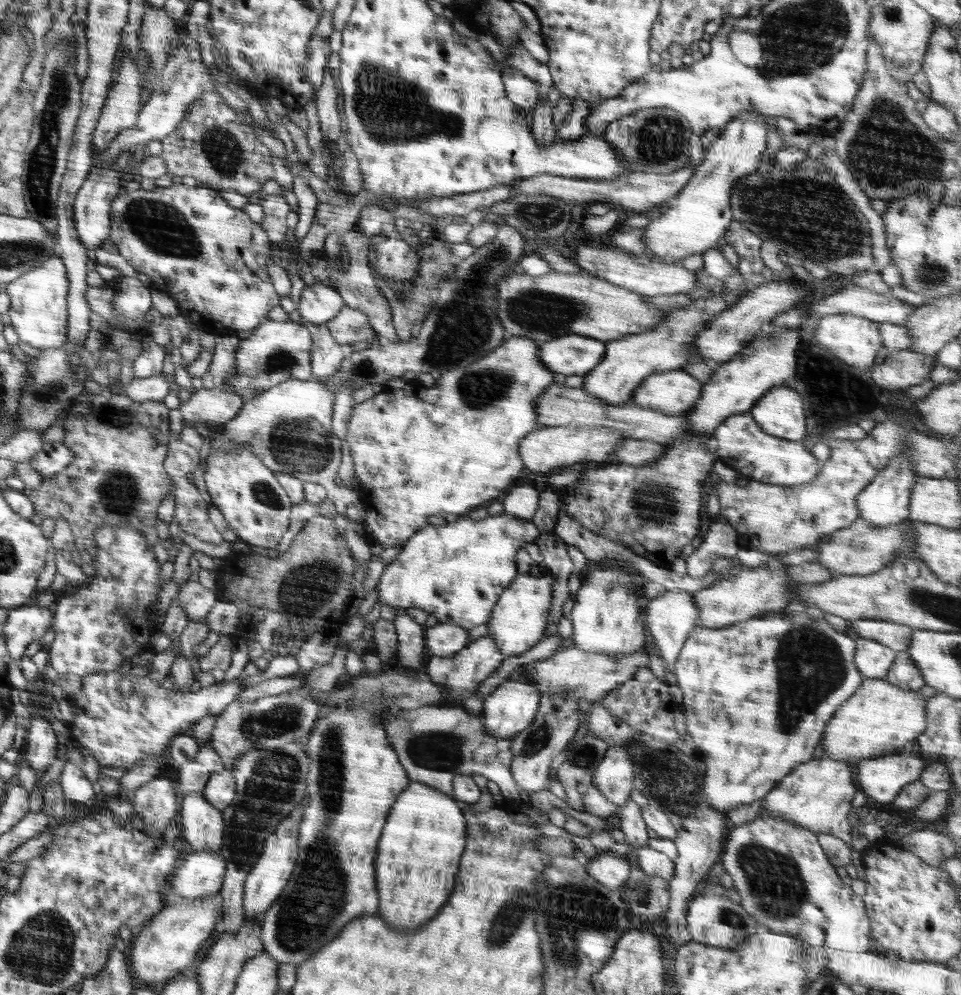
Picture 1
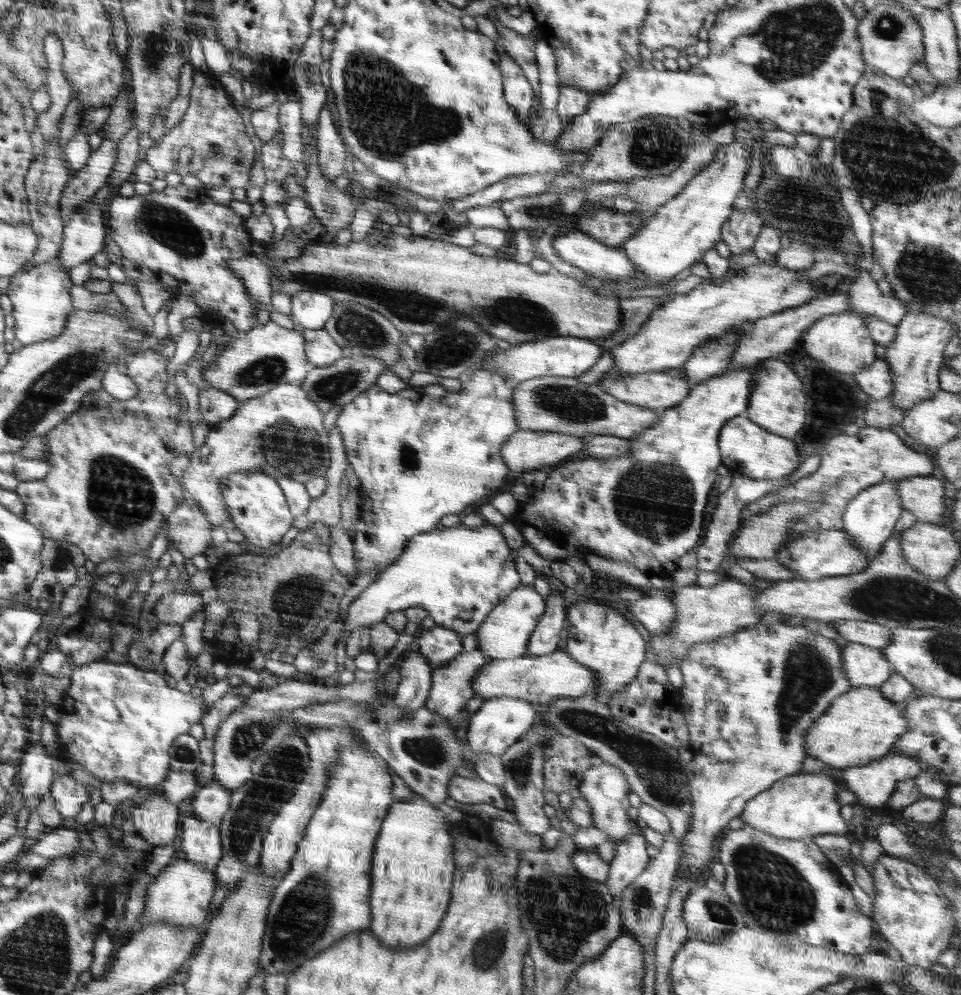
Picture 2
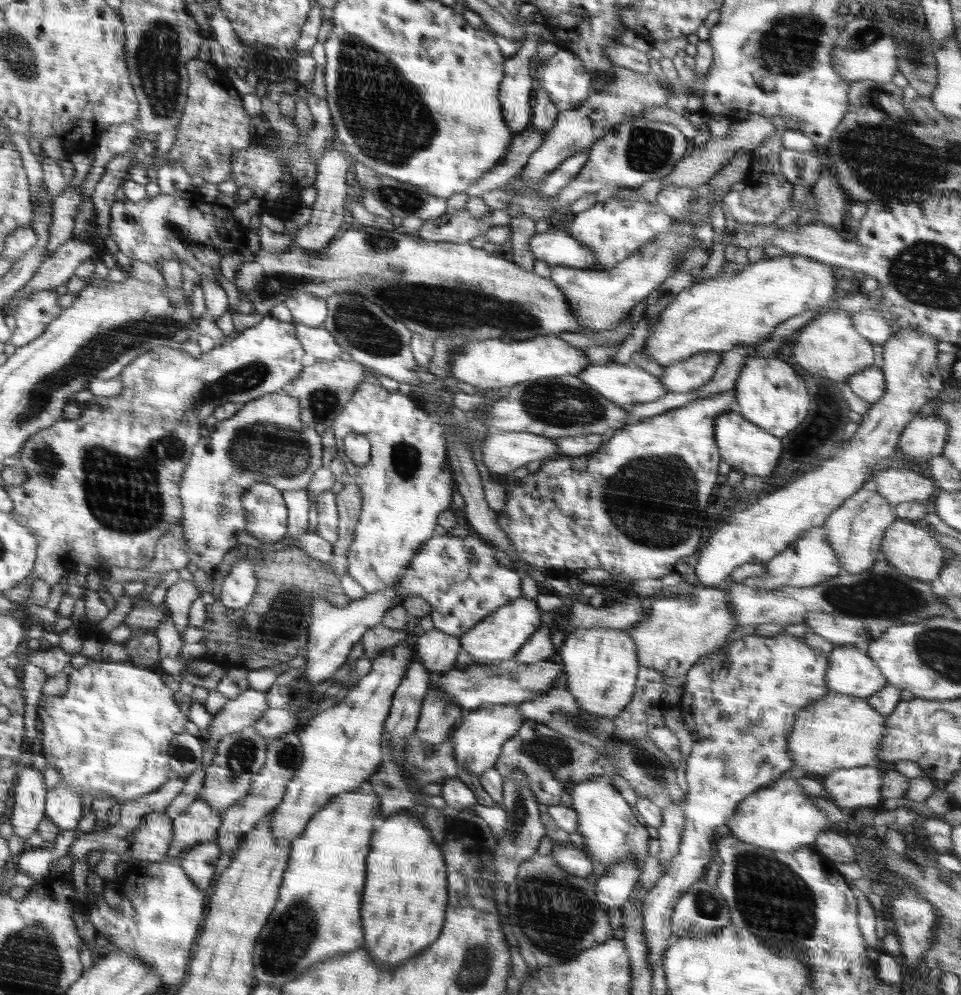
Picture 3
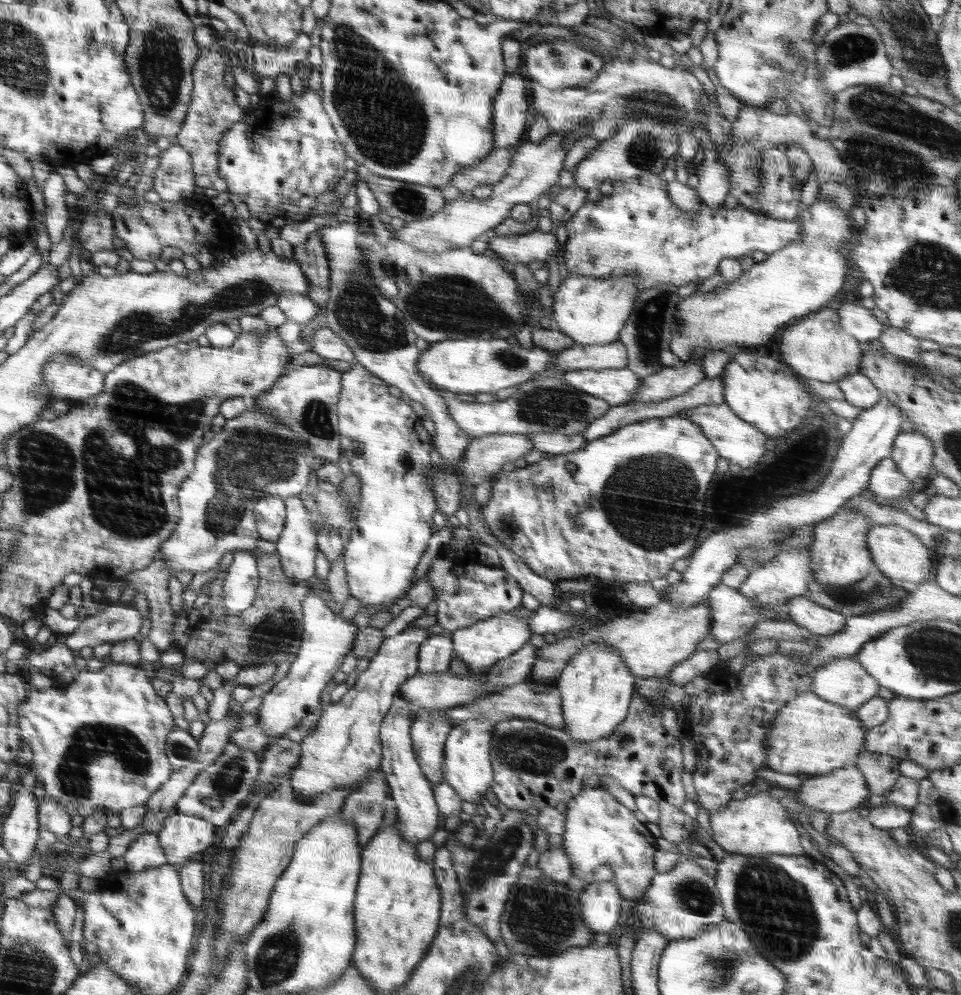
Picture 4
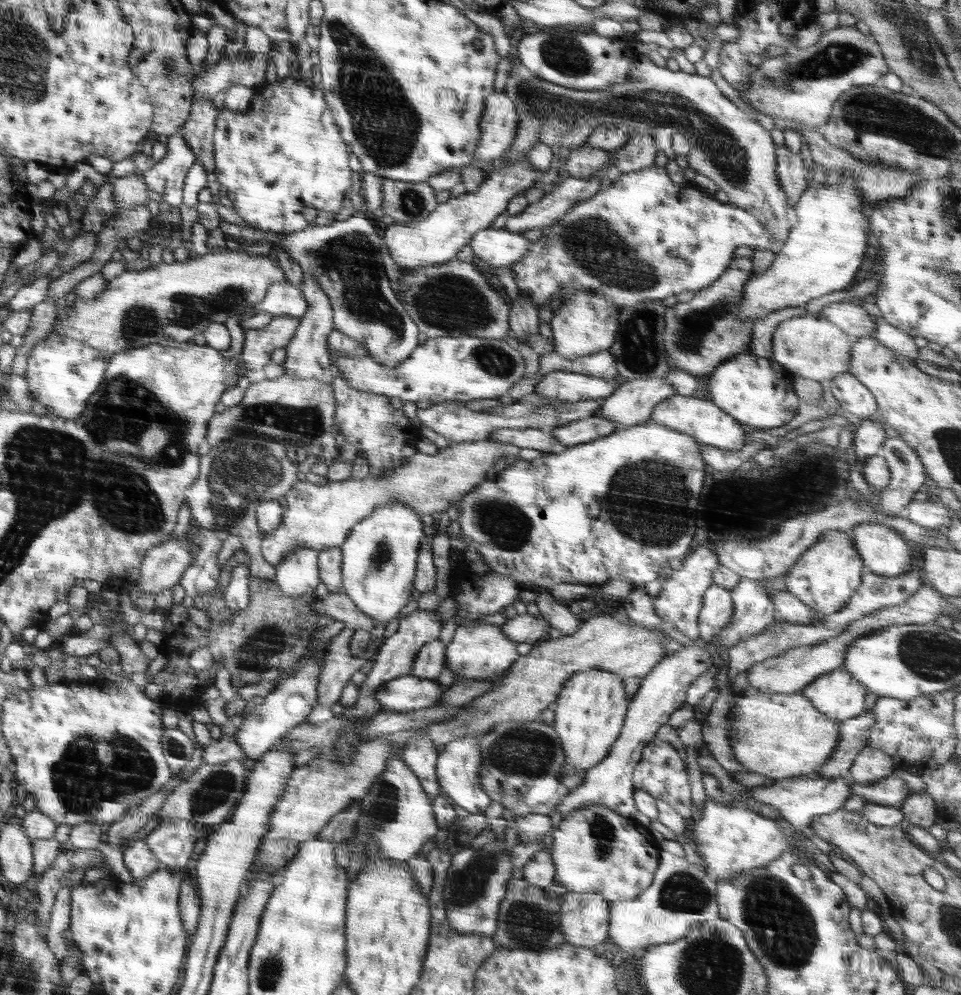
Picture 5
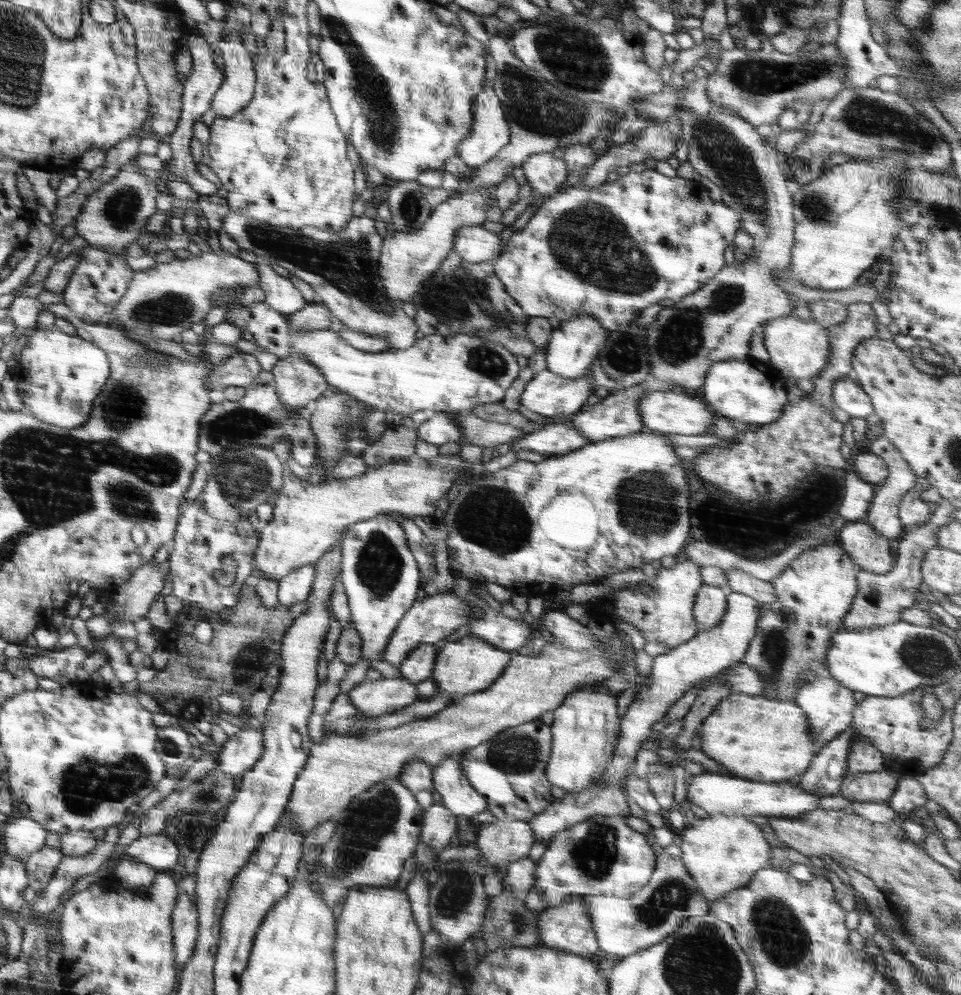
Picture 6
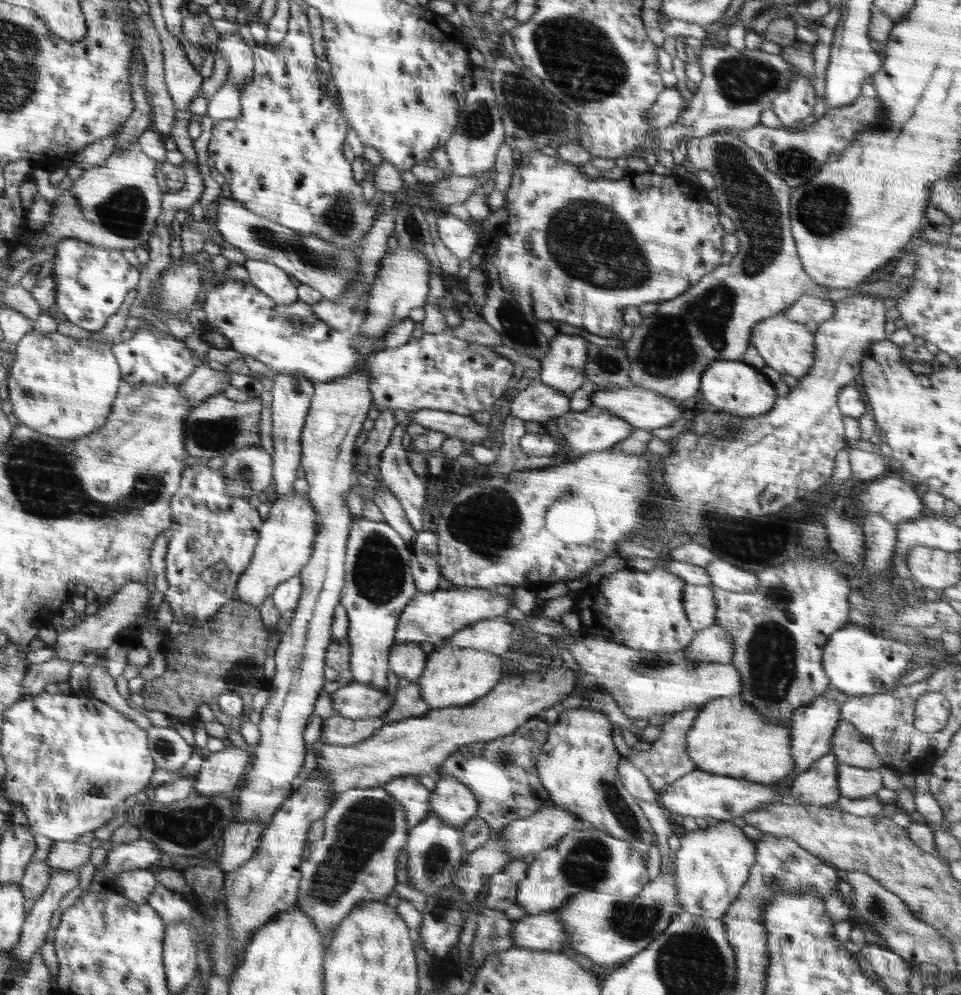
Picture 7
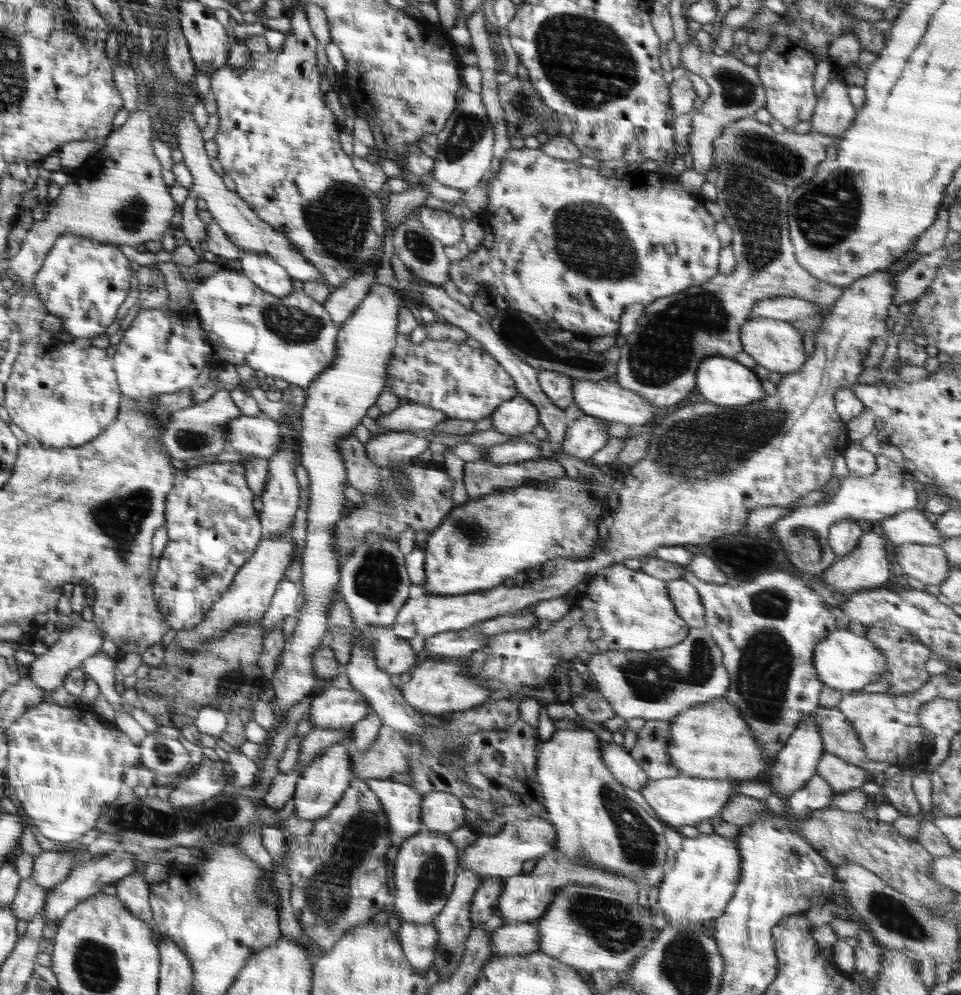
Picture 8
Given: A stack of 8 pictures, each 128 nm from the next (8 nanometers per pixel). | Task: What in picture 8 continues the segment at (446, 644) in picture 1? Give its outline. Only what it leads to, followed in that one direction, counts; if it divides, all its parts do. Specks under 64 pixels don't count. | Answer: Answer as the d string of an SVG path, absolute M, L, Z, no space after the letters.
M368 627L363 630L365 639L369 640L376 654L378 668L390 676L411 672L416 666L415 652L409 639L399 637L392 628L375 629Z

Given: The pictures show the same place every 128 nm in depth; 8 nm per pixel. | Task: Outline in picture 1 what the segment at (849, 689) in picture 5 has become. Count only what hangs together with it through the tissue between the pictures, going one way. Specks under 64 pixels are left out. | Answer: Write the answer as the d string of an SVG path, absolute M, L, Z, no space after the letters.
M859 637L856 640L854 665L863 678L885 678L897 656L897 652L880 642Z

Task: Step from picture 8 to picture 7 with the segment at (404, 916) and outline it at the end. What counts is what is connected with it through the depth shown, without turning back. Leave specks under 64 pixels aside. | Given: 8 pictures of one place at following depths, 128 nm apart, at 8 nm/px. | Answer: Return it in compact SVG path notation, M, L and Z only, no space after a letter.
M434 812L427 815L414 828L409 830L405 844L408 852L406 872L410 879L409 886L434 896L446 888L453 880L456 868L462 863L461 834L451 824L446 824Z

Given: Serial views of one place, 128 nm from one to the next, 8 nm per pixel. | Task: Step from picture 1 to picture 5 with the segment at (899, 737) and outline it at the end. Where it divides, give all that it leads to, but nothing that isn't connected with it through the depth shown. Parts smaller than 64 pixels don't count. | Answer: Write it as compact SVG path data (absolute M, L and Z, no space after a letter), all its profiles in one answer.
M802 692L791 694L759 693L754 696L741 695L737 701L736 722L732 724L732 732L727 735L735 759L751 772L758 772L774 781L786 778L813 776L821 766L829 761L833 750L837 748L837 740L841 735L842 722L830 718L818 711L806 699Z

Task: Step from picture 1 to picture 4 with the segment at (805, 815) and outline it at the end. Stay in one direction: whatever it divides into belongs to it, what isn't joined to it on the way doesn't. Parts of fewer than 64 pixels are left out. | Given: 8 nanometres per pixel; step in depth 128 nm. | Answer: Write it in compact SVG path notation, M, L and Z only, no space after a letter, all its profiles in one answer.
M755 790L754 795L744 798L744 800L732 799L732 802L724 808L709 816L712 840L729 854L743 854L744 856L805 855L799 841L801 830L796 830L788 811L778 803L777 798L772 797L768 792L758 790Z

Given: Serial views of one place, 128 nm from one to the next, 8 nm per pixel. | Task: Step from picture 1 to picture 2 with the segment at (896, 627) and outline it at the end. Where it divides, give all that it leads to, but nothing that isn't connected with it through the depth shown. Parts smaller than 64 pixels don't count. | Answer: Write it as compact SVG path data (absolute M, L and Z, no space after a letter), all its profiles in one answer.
M837 620L832 622L835 625L836 632L840 638L845 638L849 643L857 642L863 646L870 646L882 650L892 638L892 628L872 624L871 622L862 622L861 620Z

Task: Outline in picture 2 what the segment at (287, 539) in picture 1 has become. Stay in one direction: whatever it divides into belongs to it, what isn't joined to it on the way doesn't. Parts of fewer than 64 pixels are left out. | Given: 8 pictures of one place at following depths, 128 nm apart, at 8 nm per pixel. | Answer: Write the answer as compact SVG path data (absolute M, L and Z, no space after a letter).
M335 425L329 432L328 448L331 462L325 474L328 481L326 490L318 498L311 499L309 509L302 516L293 519L294 528L309 529L316 521L332 528L341 521L339 486L341 482L346 481L344 470L349 465L348 459L346 459L346 450L344 450L344 442L342 442L340 432Z

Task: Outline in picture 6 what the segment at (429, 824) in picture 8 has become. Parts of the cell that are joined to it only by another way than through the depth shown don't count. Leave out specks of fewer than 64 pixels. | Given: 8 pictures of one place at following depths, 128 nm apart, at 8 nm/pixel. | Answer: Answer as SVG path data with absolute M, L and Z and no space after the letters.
M454 756L447 758L438 766L433 767L433 784L434 789L437 790L440 798L442 798L442 804L454 816L460 816L460 814L464 814L467 817L474 816L480 814L480 812L484 812L488 806L486 798L470 785L466 775L462 772L461 766L459 765L459 758Z

